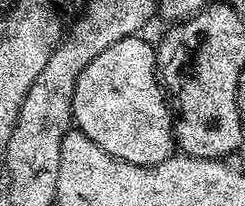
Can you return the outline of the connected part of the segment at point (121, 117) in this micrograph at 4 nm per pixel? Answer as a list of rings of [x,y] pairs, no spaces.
[[[137,35],[118,39],[118,43],[106,47],[102,55],[94,55],[94,59],[86,63],[83,71],[76,76],[72,119],[75,128],[84,133],[86,139],[94,139],[102,151],[131,165],[157,165],[174,153],[174,113],[158,76],[153,42],[143,41],[142,38],[143,36]]]

